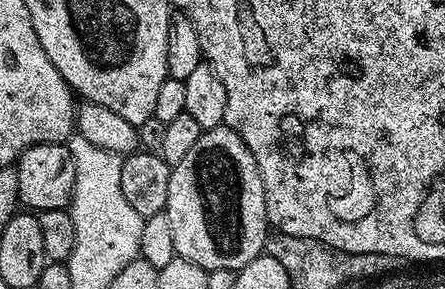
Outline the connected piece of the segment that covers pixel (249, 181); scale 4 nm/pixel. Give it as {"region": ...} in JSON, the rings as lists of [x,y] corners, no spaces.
{"region":[[[223,124],[203,131],[198,144],[194,144],[188,155],[177,166],[172,167],[166,213],[174,235],[177,258],[190,260],[204,270],[230,268],[237,271],[250,264],[250,260],[265,253],[270,227],[262,176],[250,148],[246,148],[244,141]]]}

